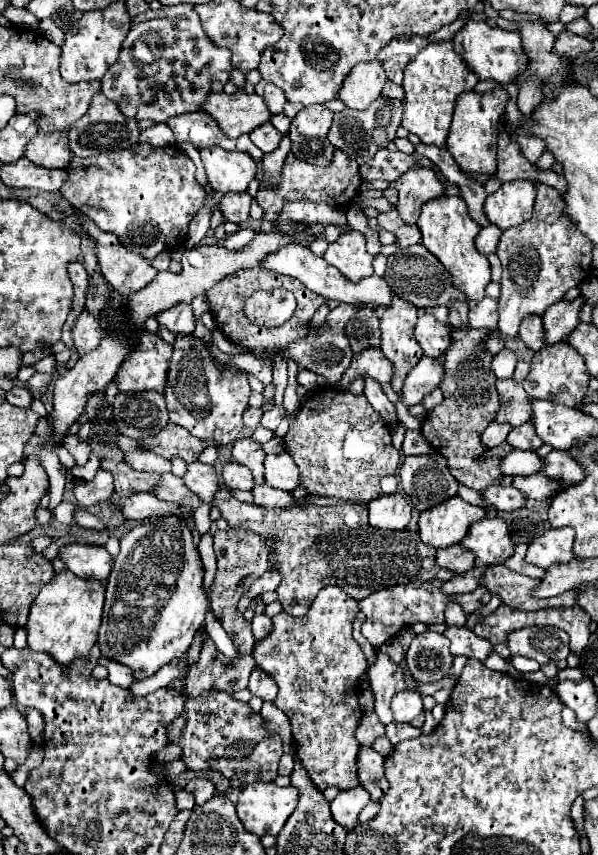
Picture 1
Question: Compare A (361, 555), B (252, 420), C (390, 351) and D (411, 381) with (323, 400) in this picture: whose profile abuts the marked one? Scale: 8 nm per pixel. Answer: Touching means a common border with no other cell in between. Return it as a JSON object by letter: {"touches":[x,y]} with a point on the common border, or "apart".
{"A":{"touches":[356,501]},"B":"apart","C":"apart","D":"apart"}

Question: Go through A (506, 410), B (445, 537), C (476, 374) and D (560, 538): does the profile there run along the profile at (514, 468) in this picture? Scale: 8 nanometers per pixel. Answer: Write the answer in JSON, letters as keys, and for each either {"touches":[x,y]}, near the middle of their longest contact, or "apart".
{"A":"apart","B":"apart","C":{"touches":[499,466]},"D":"apart"}

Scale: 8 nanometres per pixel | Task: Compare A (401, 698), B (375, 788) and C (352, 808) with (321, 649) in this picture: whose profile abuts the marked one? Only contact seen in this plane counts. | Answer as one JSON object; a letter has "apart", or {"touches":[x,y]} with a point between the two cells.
{"A":"apart","B":{"touches":[356,766]},"C":{"touches":[350,788]}}

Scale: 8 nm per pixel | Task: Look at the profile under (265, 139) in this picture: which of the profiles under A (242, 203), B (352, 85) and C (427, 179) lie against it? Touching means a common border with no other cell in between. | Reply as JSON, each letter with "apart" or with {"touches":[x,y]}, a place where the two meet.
{"A":"apart","B":"apart","C":"apart"}

